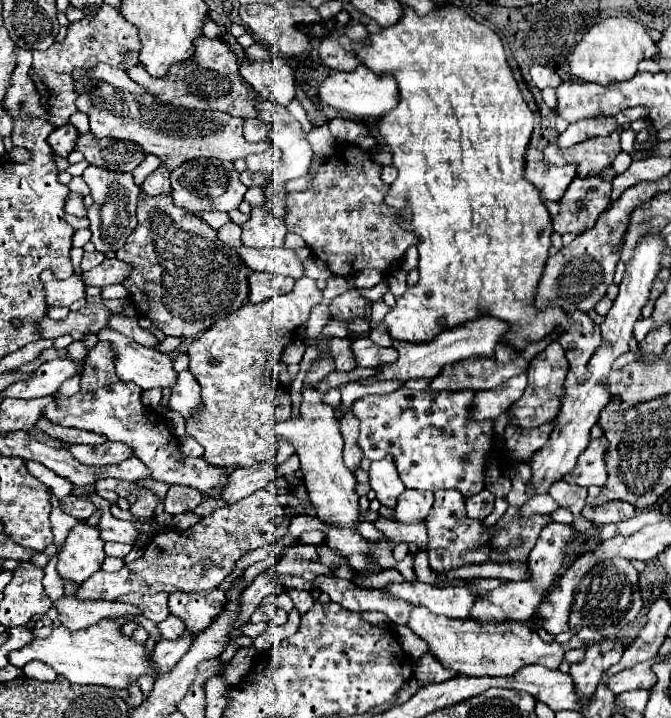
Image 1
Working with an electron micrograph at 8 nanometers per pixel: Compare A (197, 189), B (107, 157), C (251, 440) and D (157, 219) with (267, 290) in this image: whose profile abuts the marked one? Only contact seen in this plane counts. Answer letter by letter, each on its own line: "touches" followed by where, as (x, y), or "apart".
A: apart
B: apart
C: touches (274, 296)
D: touches (248, 286)

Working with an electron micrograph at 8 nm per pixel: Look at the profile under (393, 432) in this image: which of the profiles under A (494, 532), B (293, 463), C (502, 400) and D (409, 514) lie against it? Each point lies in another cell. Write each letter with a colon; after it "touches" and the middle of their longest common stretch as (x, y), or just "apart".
A: touches (452, 488)
B: apart
C: touches (472, 411)
D: touches (420, 489)

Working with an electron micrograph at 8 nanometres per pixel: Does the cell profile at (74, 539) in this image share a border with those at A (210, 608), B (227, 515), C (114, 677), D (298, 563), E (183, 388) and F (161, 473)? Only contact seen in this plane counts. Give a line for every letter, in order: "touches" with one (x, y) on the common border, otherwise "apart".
A: apart
B: touches (90, 576)
C: apart
D: apart
E: apart
F: apart

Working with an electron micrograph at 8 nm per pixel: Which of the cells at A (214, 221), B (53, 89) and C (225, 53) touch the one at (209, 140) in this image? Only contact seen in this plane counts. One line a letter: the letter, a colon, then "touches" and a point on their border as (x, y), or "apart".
A: apart
B: touches (89, 67)
C: touches (174, 104)

